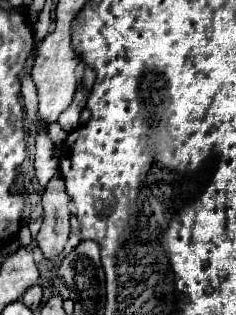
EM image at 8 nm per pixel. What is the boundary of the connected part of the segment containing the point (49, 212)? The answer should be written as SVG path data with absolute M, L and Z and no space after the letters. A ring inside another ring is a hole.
M54 175L42 195L44 223L42 223L40 233L36 235L36 243L46 259L52 259L58 253L62 253L66 239L70 235L68 201L70 197L66 195L64 179L60 175Z

